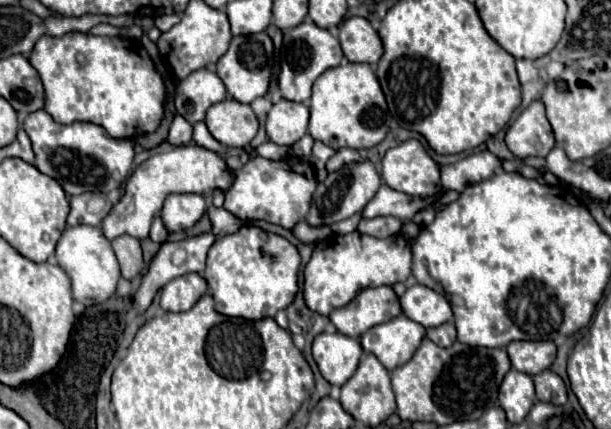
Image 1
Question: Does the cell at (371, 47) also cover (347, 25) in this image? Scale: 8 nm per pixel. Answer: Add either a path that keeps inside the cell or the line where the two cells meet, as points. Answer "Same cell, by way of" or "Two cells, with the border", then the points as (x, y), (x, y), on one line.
Same cell, by way of (364, 45)

